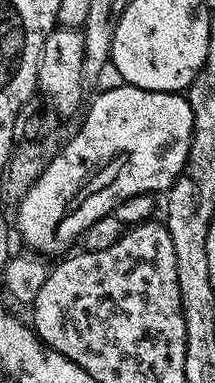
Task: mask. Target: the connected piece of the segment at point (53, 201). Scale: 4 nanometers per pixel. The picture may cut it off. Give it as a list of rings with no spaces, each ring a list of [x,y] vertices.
[[[123,83],[115,89],[103,89],[97,94],[99,97],[89,105],[85,110],[86,118],[82,121],[82,126],[78,129],[78,134],[59,151],[58,154],[51,156],[46,163],[46,169],[36,179],[36,183],[32,185],[30,190],[22,196],[22,200],[17,202],[18,209],[18,225],[16,221],[16,229],[22,232],[22,237],[26,240],[25,248],[39,255],[51,255],[50,253],[62,253],[65,249],[70,249],[74,244],[79,244],[80,238],[88,231],[88,227],[92,227],[94,223],[100,219],[111,216],[114,209],[120,203],[124,203],[124,199],[132,199],[141,193],[149,193],[151,195],[161,194],[163,191],[169,190],[170,186],[182,173],[184,163],[188,159],[188,151],[190,144],[194,138],[194,116],[192,115],[192,107],[189,100],[181,92],[161,93],[160,91],[148,91],[141,89],[135,85],[127,85]]]

